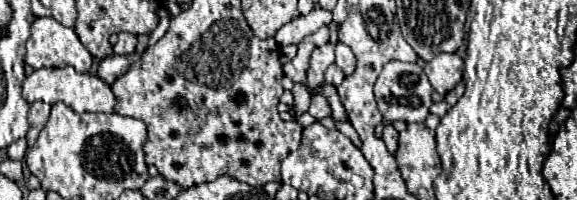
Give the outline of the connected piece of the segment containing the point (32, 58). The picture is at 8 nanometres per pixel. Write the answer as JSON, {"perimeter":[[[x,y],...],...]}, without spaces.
{"perimeter":[[[36,18],[30,26],[24,62],[36,70],[44,66],[72,66],[78,72],[88,72],[92,56],[72,28],[62,26],[54,18]]]}

